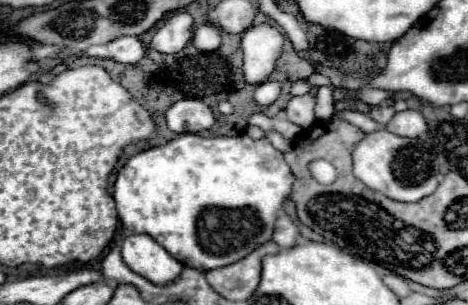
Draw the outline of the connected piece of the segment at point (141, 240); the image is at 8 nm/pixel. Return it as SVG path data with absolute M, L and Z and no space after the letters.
M130 234L124 238L122 260L132 272L154 284L168 284L182 270L182 264L174 260L152 236L146 234Z

